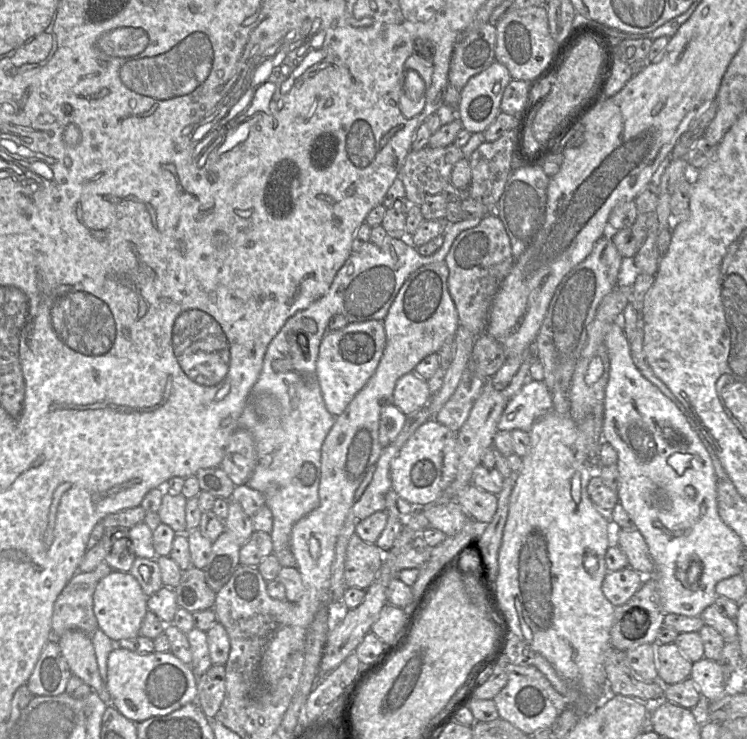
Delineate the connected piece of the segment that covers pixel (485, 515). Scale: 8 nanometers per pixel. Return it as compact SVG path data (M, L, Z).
M470 484L457 497L456 501L473 520L491 522L498 505L497 495Z

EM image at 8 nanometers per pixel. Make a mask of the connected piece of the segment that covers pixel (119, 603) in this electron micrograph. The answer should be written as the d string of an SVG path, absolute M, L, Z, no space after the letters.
M112 570L102 578L93 594L93 611L101 629L114 643L135 638L148 611L148 596L144 594L137 580L129 572Z

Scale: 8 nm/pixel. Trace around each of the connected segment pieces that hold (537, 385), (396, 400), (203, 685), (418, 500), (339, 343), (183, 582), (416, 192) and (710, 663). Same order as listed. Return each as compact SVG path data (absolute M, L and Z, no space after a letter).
M529 379L508 403L499 419L497 429L499 431L512 431L520 429L529 432L534 422L541 416L553 410L552 393L544 381Z
M410 372L396 381L391 402L405 415L416 412L426 406L431 398L427 380Z
M211 665L197 682L196 703L208 719L214 719L225 697L225 667Z
M430 418L415 430L393 459L391 489L413 507L433 503L455 479L458 459L457 433Z
M381 320L348 323L345 327L327 331L323 336L316 362L316 373L327 410L340 415L353 397L375 372L386 344Z
M190 566L182 571L179 584L173 589L177 605L188 612L213 609L216 593L207 585L204 571Z
M454 143L445 147L427 145L418 151L410 150L399 173L407 203L420 206L427 196L441 193L451 183L453 166L464 157L462 148Z
M702 658L692 664L690 679L702 698L714 701L729 692L729 683L717 661Z

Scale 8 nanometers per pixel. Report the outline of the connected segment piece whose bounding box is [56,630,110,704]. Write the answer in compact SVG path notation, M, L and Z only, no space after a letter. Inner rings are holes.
M70 630L56 641L72 675L80 678L106 703L110 704L110 696L100 676L90 637L81 631Z

